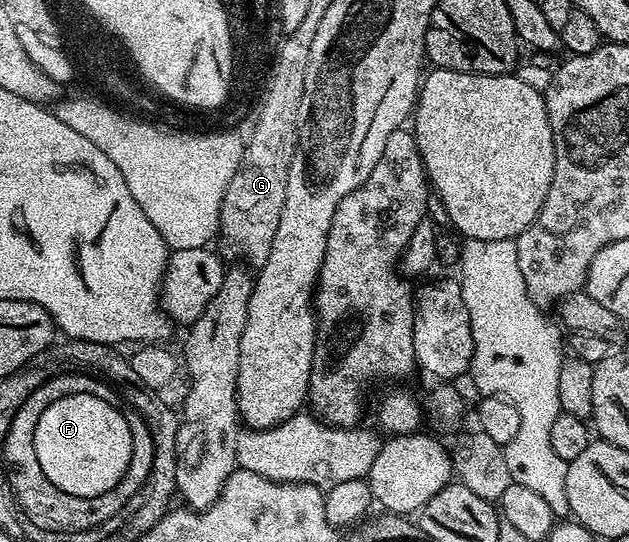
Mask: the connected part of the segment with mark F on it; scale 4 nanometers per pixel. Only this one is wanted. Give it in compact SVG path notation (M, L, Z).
M78 394L59 399L40 415L35 429L35 447L40 468L47 479L71 495L92 496L111 491L125 474L132 459L133 435L126 414L117 404L110 404L96 395Z

